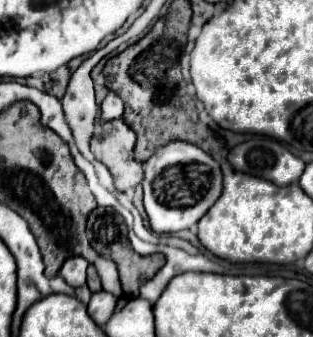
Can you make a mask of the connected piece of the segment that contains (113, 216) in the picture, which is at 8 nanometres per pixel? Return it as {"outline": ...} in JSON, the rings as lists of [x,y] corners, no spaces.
{"outline":[[[98,206],[90,216],[88,216],[88,226],[86,226],[86,232],[88,232],[88,240],[92,244],[92,248],[104,256],[104,258],[110,258],[116,262],[118,266],[118,272],[120,272],[120,282],[122,282],[122,290],[124,290],[124,296],[128,298],[136,298],[138,292],[140,292],[140,286],[144,282],[148,282],[164,264],[166,264],[166,256],[164,254],[152,254],[152,256],[140,256],[132,250],[130,242],[128,242],[128,232],[126,232],[126,224],[124,224],[124,218],[114,210],[114,208],[102,208]]]}

